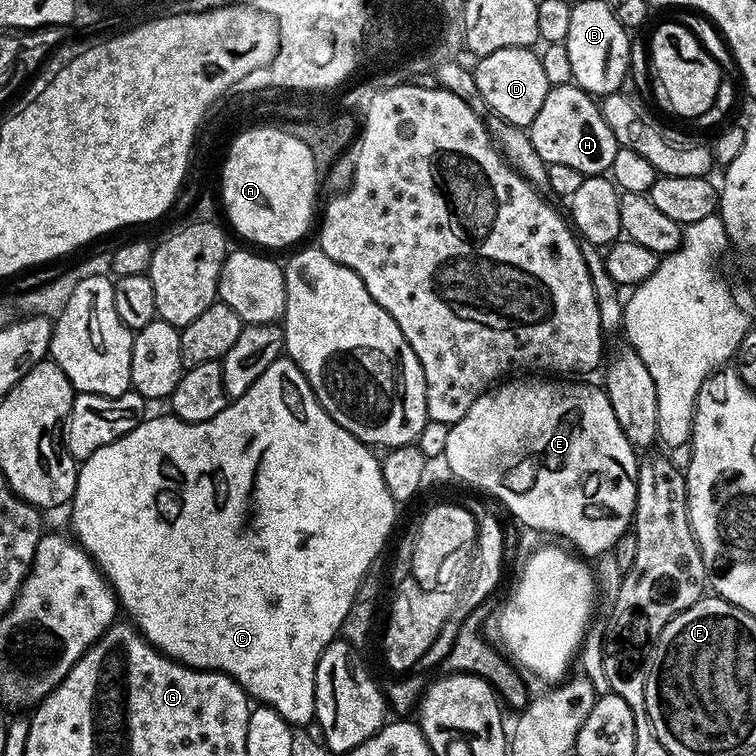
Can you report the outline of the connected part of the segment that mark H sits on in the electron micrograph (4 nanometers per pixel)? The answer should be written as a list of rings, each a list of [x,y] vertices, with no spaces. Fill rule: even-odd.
[[[574,82],[571,84],[553,84],[546,94],[546,102],[542,102],[542,110],[538,110],[534,122],[526,133],[538,157],[547,165],[559,162],[561,166],[570,166],[586,176],[602,176],[611,169],[614,162],[614,154],[617,150],[617,142],[610,126],[606,126],[606,118],[600,113],[600,104],[589,92],[584,92]]]

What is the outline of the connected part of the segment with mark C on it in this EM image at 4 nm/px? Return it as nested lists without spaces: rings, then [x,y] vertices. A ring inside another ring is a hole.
[[[281,358],[275,360],[255,380],[250,386],[250,390],[246,390],[246,394],[235,397],[229,403],[228,407],[223,408],[218,414],[214,414],[214,418],[210,418],[206,422],[191,424],[171,414],[156,416],[153,420],[145,418],[140,421],[138,426],[134,426],[134,430],[130,430],[130,434],[126,434],[122,438],[118,438],[114,442],[102,446],[102,450],[94,450],[94,454],[90,454],[90,458],[86,458],[79,465],[76,474],[76,492],[70,501],[70,509],[72,508],[72,529],[70,529],[70,532],[76,543],[96,561],[96,567],[100,569],[100,573],[104,575],[104,579],[107,580],[112,591],[115,592],[119,607],[123,611],[125,608],[132,615],[130,617],[131,623],[140,629],[142,635],[159,652],[165,652],[171,660],[177,660],[178,663],[184,664],[187,668],[201,668],[207,672],[224,672],[230,678],[237,680],[253,701],[278,710],[278,714],[282,714],[282,718],[288,721],[289,724],[293,726],[299,726],[299,724],[311,725],[316,715],[316,707],[314,706],[314,674],[318,666],[318,658],[322,654],[322,650],[326,650],[328,643],[337,639],[338,633],[343,629],[344,619],[354,602],[356,592],[360,588],[361,580],[368,575],[370,569],[375,565],[372,563],[375,562],[376,555],[383,550],[384,543],[387,542],[388,535],[391,534],[392,527],[396,524],[398,504],[392,500],[386,482],[383,481],[382,470],[380,468],[381,461],[378,459],[378,456],[376,458],[375,454],[377,455],[369,445],[363,444],[357,436],[350,434],[350,430],[338,426],[338,422],[334,422],[334,418],[330,418],[330,414],[318,402],[314,390],[306,382],[302,370],[298,370],[295,362],[287,358]]]

